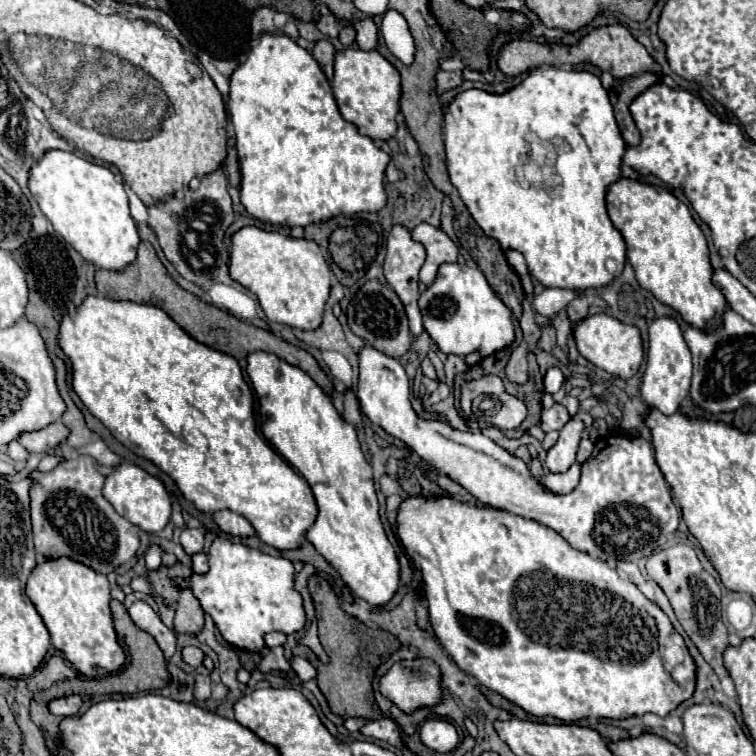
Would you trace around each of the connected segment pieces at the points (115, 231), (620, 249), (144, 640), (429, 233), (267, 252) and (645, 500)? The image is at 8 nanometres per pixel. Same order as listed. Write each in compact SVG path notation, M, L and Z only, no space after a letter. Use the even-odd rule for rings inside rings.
M54 149L54 151L48 151L32 167L30 191L32 191L32 197L38 201L42 213L54 225L56 233L60 233L64 237L64 241L70 243L82 255L84 261L92 263L98 269L108 269L108 271L124 271L124 267L128 267L128 263L136 261L136 247L140 245L140 235L138 235L136 223L128 209L126 189L120 181L116 181L116 177L112 175L112 171L108 167L94 165L74 153Z
M550 67L528 73L518 87L504 95L492 95L480 89L464 91L456 95L444 117L444 145L450 181L458 189L474 221L488 237L496 239L502 249L520 251L526 259L528 273L544 287L560 287L580 293L590 289L596 291L612 283L624 271L626 245L608 217L606 191L622 177L620 165L626 143L614 119L608 91L596 75L588 71L564 71ZM526 133L536 133L540 139L560 137L572 147L572 151L568 151L572 153L572 159L568 161L568 167L564 167L564 183L558 191L552 191L552 195L520 187L516 173L512 171L512 155L516 155L516 147L524 143Z
M112 599L112 615L114 615L114 625L128 625L128 637L126 637L126 645L128 645L128 653L132 655L130 663L126 665L126 669L122 669L120 673L112 673L108 677L102 679L70 679L70 681L60 681L56 685L52 685L50 689L36 693L34 701L38 703L50 703L52 699L60 699L64 695L112 695L112 693L124 693L124 695L134 695L138 691L150 691L150 689L162 689L170 683L170 673L168 673L168 665L164 661L164 655L158 647L158 643L154 641L152 635L148 635L146 631L138 629L134 625L134 621L130 619L126 607L122 607L120 601Z
M420 223L412 229L412 239L422 243L426 249L426 261L420 269L420 281L430 285L436 279L438 267L442 263L454 263L458 257L458 247L454 241L438 227Z
M244 227L232 237L230 277L258 297L270 321L304 331L320 327L332 287L332 271L318 243L286 237L276 231L262 231L258 227Z
M364 345L358 351L358 367L360 367L360 379L358 379L358 401L362 413L376 425L380 425L388 435L404 441L418 457L428 461L432 467L438 469L440 475L450 477L452 481L460 483L466 491L470 491L480 503L488 503L492 507L534 519L556 533L560 533L574 549L584 551L600 561L638 561L642 557L650 557L652 551L666 543L670 535L678 529L678 511L672 503L670 489L664 481L664 475L660 467L654 461L654 451L650 443L642 437L626 437L626 435L608 435L604 439L598 439L594 443L594 455L584 461L582 465L582 477L580 485L570 495L552 495L546 493L538 481L530 475L524 461L518 457L512 457L508 451L504 451L500 445L496 445L492 439L484 437L482 433L462 433L452 429L444 421L428 421L418 419L412 405L410 405L410 385L408 375L398 359L392 359L380 351L376 351L372 345Z

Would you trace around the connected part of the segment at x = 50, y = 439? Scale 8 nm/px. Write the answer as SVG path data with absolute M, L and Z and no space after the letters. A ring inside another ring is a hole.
M56 421L56 423L50 423L48 427L44 427L40 431L26 431L24 435L20 435L18 443L28 453L48 453L66 437L68 437L68 429L60 421Z

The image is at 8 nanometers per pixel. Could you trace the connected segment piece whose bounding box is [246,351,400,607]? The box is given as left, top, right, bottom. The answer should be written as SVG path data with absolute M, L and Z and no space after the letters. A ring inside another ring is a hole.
M256 351L248 357L248 377L252 381L252 387L260 401L260 419L266 417L262 423L262 433L268 439L268 443L308 481L316 503L318 503L318 517L312 525L312 529L306 533L308 541L318 549L318 553L334 565L342 581L350 587L350 591L368 601L374 607L384 607L398 591L400 587L400 563L396 557L396 551L392 543L386 537L386 531L382 527L380 515L378 515L378 499L374 491L372 481L372 467L368 465L358 437L356 429L348 425L338 411L334 409L330 397L310 379L308 373L300 371L298 367L288 365L286 361L278 359L272 353Z

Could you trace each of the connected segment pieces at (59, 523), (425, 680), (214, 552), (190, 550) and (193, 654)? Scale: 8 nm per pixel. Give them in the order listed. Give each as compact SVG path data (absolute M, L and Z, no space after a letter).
M78 455L74 459L62 461L58 467L54 467L48 473L30 471L28 475L32 479L30 517L32 517L32 531L34 531L34 547L40 559L56 559L56 555L64 555L78 563L84 563L86 567L92 567L102 575L108 575L120 569L136 555L136 551L140 549L138 527L128 523L124 517L120 517L114 511L114 507L102 497L102 485L106 477L98 471L98 463L92 457Z
M418 657L412 661L400 661L400 663L394 663L392 669L382 677L380 691L384 697L394 701L406 713L424 705L436 705L440 703L440 671L434 661L424 657Z
M216 537L208 551L208 563L210 563L210 571L206 575L192 575L184 581L184 585L188 589L192 589L192 593L200 601L202 609L214 619L214 623L226 643L230 643L238 649L248 649L248 651L258 653L266 645L264 643L266 633L282 631L288 635L288 633L302 631L304 607L302 607L302 597L294 589L294 564L288 559L266 555L264 551L246 547L242 543L232 543L226 537Z
M184 529L180 535L180 545L188 557L200 553L204 549L204 535L198 529Z
M184 647L182 651L182 657L188 665L192 665L194 669L196 667L202 667L202 661L204 661L204 653L198 649L198 647Z

